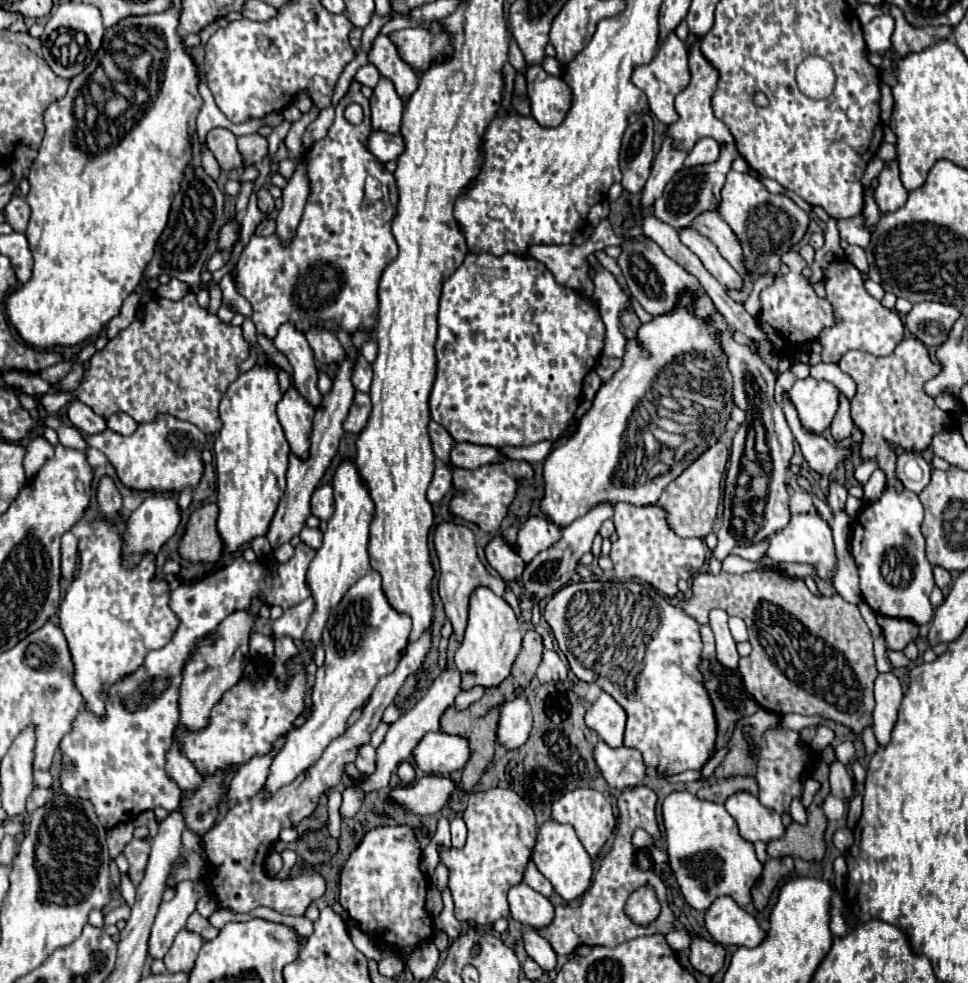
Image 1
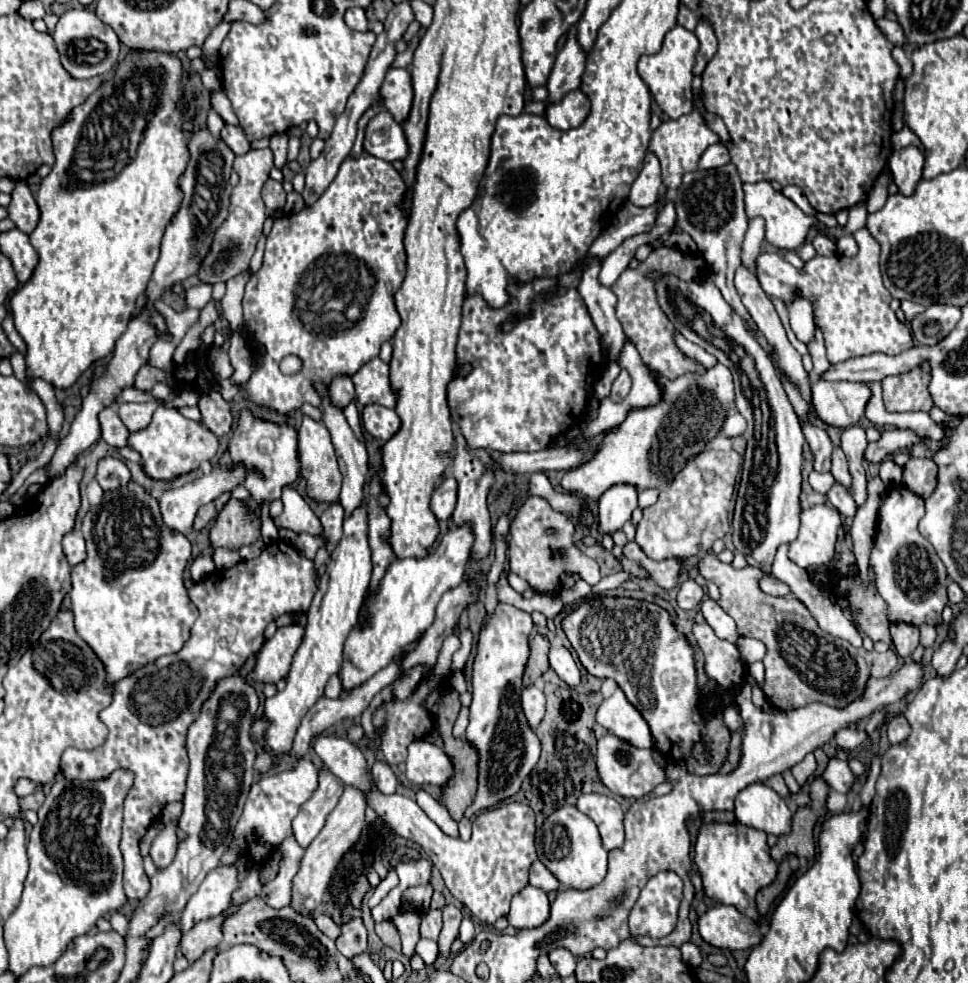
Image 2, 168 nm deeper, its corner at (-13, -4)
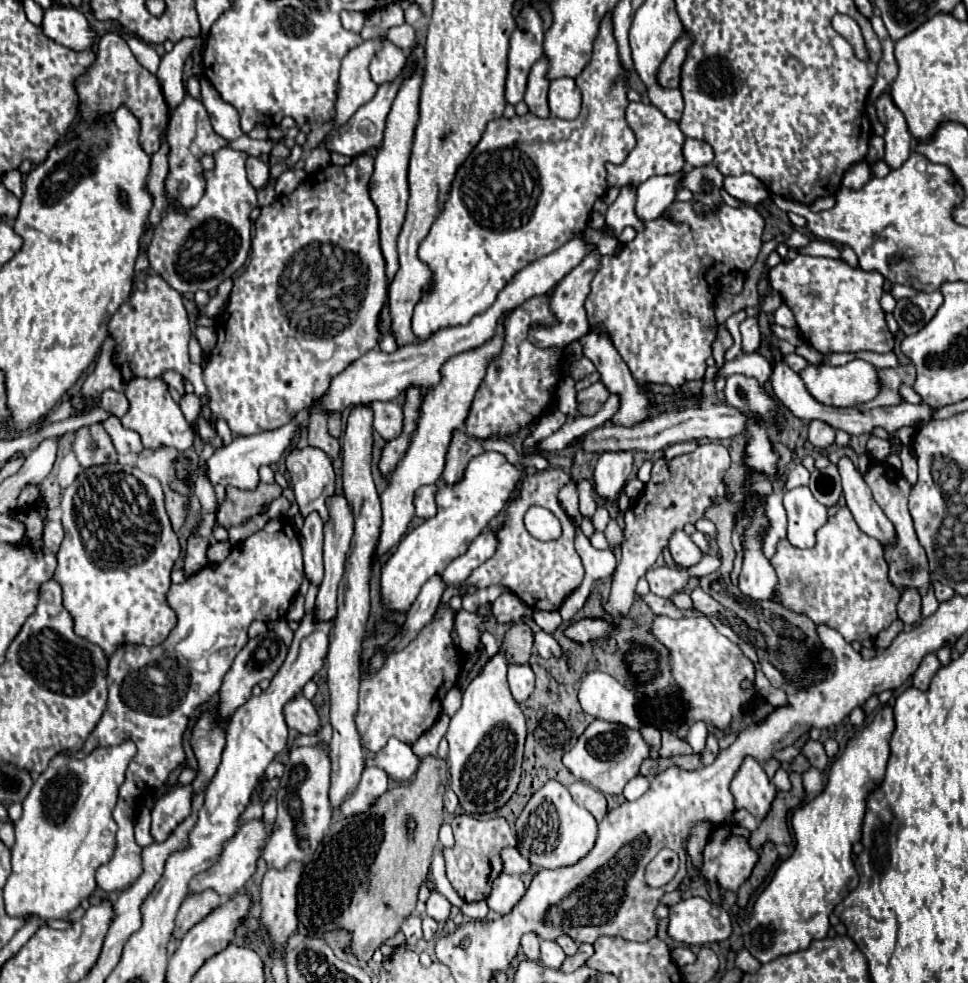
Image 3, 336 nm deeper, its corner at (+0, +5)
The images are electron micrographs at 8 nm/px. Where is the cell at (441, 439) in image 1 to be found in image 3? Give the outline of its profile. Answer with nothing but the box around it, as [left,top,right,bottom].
[442,428,484,484]

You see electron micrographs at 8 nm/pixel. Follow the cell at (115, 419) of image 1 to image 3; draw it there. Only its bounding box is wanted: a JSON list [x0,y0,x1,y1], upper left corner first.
[100,390,130,418]

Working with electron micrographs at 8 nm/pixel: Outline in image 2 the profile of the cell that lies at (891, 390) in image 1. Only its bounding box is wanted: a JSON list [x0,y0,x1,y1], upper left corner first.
[883,367,933,411]

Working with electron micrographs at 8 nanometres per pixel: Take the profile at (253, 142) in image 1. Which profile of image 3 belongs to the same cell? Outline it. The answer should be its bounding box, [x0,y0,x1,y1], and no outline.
[148,148,256,294]

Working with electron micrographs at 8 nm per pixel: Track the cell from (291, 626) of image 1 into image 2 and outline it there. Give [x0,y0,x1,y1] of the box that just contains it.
[251,625,303,683]

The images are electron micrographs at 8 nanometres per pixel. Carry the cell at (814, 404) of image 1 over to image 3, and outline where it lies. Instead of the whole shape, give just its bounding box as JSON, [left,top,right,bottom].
[800,360,878,408]

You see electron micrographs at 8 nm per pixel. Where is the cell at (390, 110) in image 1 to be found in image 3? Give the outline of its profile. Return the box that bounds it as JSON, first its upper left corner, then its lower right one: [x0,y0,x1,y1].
[370,40,408,84]

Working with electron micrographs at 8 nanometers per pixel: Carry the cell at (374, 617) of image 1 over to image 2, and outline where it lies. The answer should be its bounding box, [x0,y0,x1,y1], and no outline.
[341,523,475,697]

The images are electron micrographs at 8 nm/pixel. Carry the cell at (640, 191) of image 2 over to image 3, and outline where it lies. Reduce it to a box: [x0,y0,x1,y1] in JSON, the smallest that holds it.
[606,184,644,236]

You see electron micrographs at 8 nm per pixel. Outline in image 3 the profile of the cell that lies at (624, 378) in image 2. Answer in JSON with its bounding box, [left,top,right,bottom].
[578,382,610,416]

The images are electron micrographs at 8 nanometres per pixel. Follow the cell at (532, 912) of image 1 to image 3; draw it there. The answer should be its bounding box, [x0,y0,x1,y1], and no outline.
[488,874,526,914]

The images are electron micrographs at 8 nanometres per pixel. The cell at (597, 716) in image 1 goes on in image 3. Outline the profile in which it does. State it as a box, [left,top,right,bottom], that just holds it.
[580,672,642,728]

